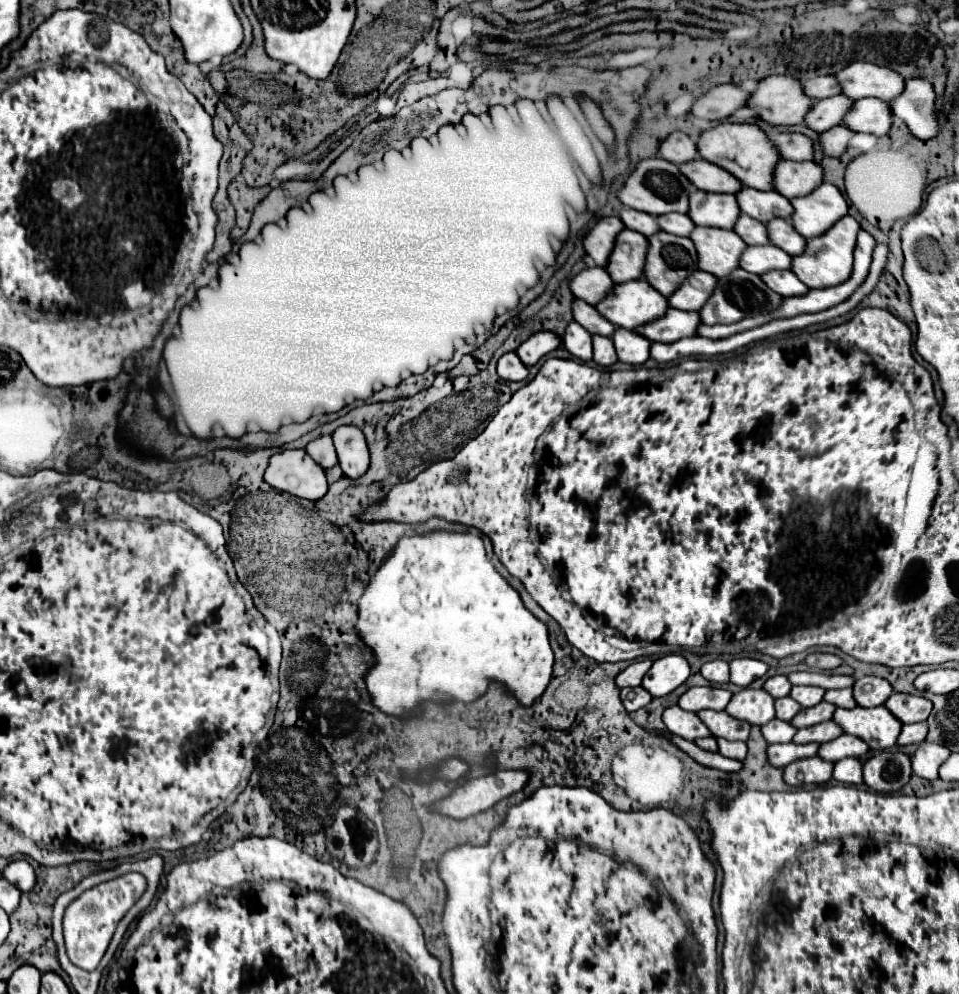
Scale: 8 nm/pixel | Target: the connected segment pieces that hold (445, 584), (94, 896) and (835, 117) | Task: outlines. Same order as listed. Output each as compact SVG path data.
M429 531L429 533L421 533L421 535L403 535L393 549L385 555L381 567L375 571L375 575L371 577L369 585L365 587L363 595L359 597L359 613L357 613L357 623L355 623L355 631L357 635L365 641L367 647L371 647L371 651L375 653L375 665L365 673L365 685L367 685L367 693L373 699L373 705L383 711L385 715L391 717L399 717L399 719L409 719L409 717L417 717L421 713L421 703L423 701L431 701L431 703L441 703L441 701L461 701L461 703L471 703L477 701L479 697L483 697L487 693L489 683L499 681L505 685L507 693L511 697L515 697L515 701L521 707L531 707L535 703L535 699L539 699L543 695L543 691L549 685L551 673L553 673L553 651L549 645L549 631L547 625L543 621L539 621L521 601L519 593L499 575L499 571L493 567L493 563L489 561L487 553L485 553L485 543L481 539L481 535L473 535L473 533L449 533L449 531Z
M127 873L117 879L111 879L111 881L105 881L87 889L65 909L63 937L65 937L67 957L71 959L73 965L85 971L97 969L119 919L123 919L123 915L133 907L139 895L143 895L143 887L145 887L145 879L139 873Z
M835 95L827 97L823 101L813 103L811 111L805 115L805 125L817 133L823 133L839 123L843 123L843 115L847 113L847 107L851 107L851 99L845 95Z

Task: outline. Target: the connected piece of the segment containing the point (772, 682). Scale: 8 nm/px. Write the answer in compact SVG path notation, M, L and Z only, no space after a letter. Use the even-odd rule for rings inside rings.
M775 675L775 677L769 677L765 683L763 683L763 689L771 695L771 697L787 697L789 691L791 691L791 683L785 679L785 675Z

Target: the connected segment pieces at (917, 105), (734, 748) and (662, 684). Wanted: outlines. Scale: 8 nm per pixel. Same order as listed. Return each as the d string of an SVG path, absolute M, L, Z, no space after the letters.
M907 79L901 95L889 101L889 107L917 139L931 139L941 131L935 119L935 91L925 79Z
M717 739L719 745L719 753L729 757L729 759L737 759L743 761L743 755L747 755L747 745L743 741L729 741L729 739Z
M665 655L657 659L641 681L653 697L663 697L677 689L689 677L689 663L681 655Z

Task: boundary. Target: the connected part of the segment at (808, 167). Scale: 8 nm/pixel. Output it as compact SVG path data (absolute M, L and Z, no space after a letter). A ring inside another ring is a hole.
M779 161L773 171L773 189L787 199L811 193L817 183L823 183L823 169L813 161Z

